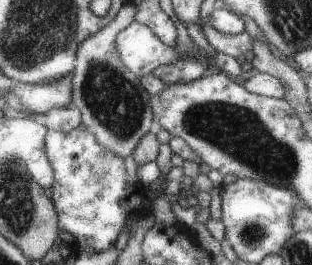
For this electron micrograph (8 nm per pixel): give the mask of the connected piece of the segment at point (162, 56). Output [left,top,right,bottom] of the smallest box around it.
[115,22,178,78]

